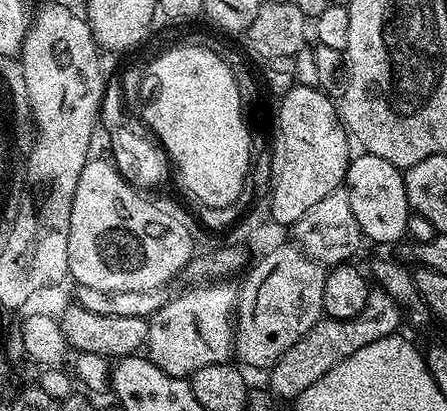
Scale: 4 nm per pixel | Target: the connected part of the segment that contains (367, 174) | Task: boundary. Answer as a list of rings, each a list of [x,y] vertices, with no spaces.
[[[357,153],[349,161],[344,185],[350,196],[350,209],[358,220],[358,228],[365,239],[372,242],[396,242],[408,233],[408,197],[401,167],[382,160],[382,156]]]

